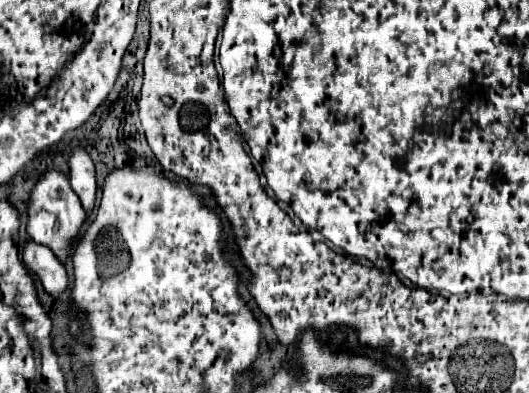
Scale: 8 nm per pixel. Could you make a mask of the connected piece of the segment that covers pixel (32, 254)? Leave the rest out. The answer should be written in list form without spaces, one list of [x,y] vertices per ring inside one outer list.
[[[27,240],[23,246],[23,262],[33,274],[39,276],[43,288],[51,296],[57,298],[67,288],[67,272],[47,246]]]

